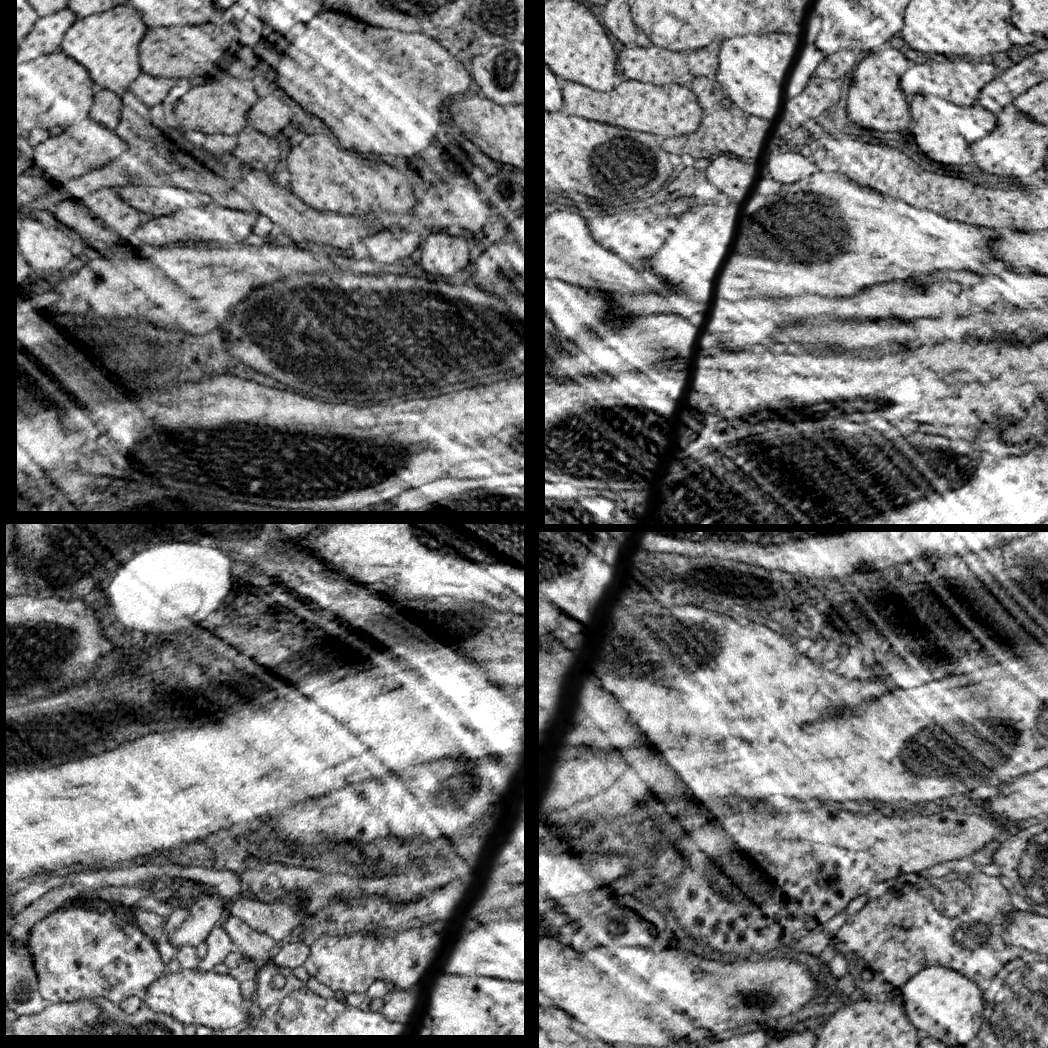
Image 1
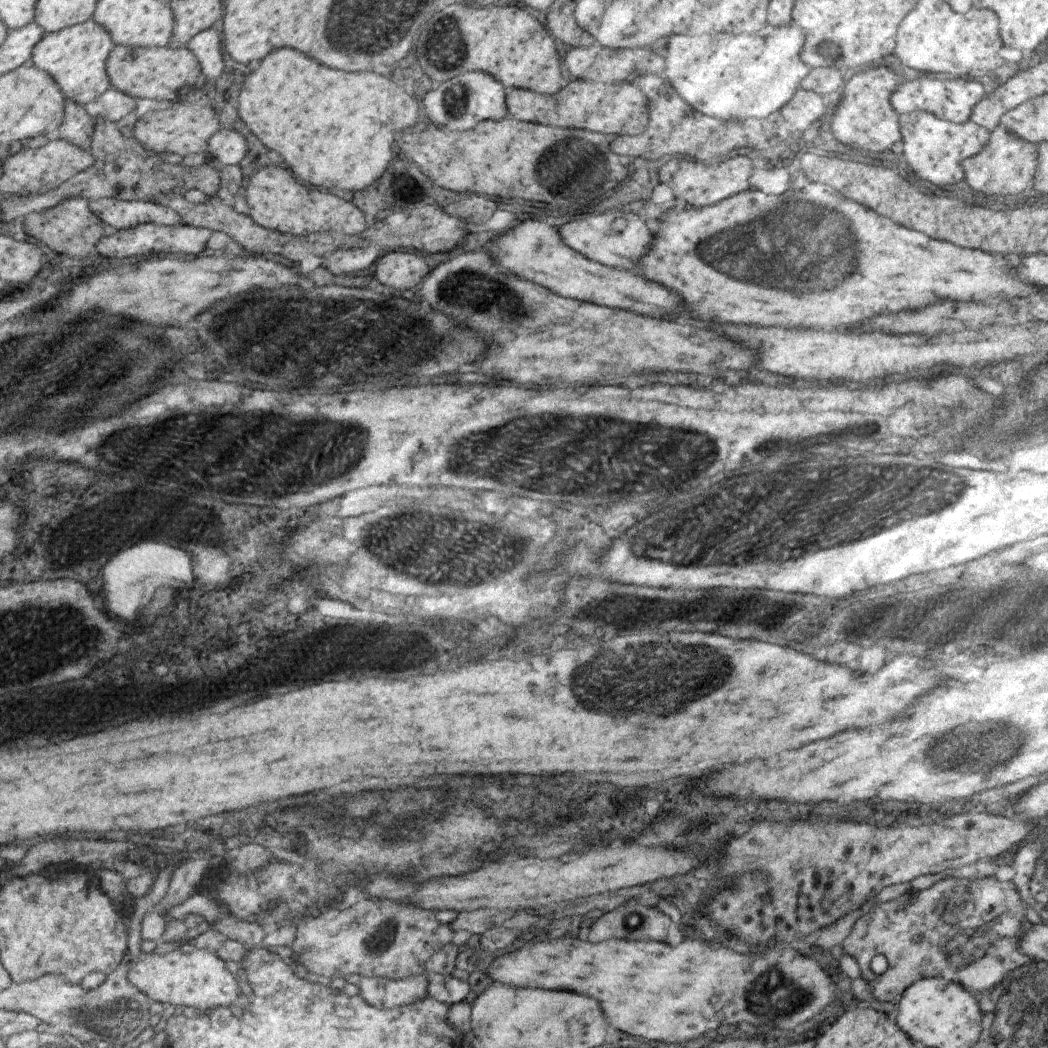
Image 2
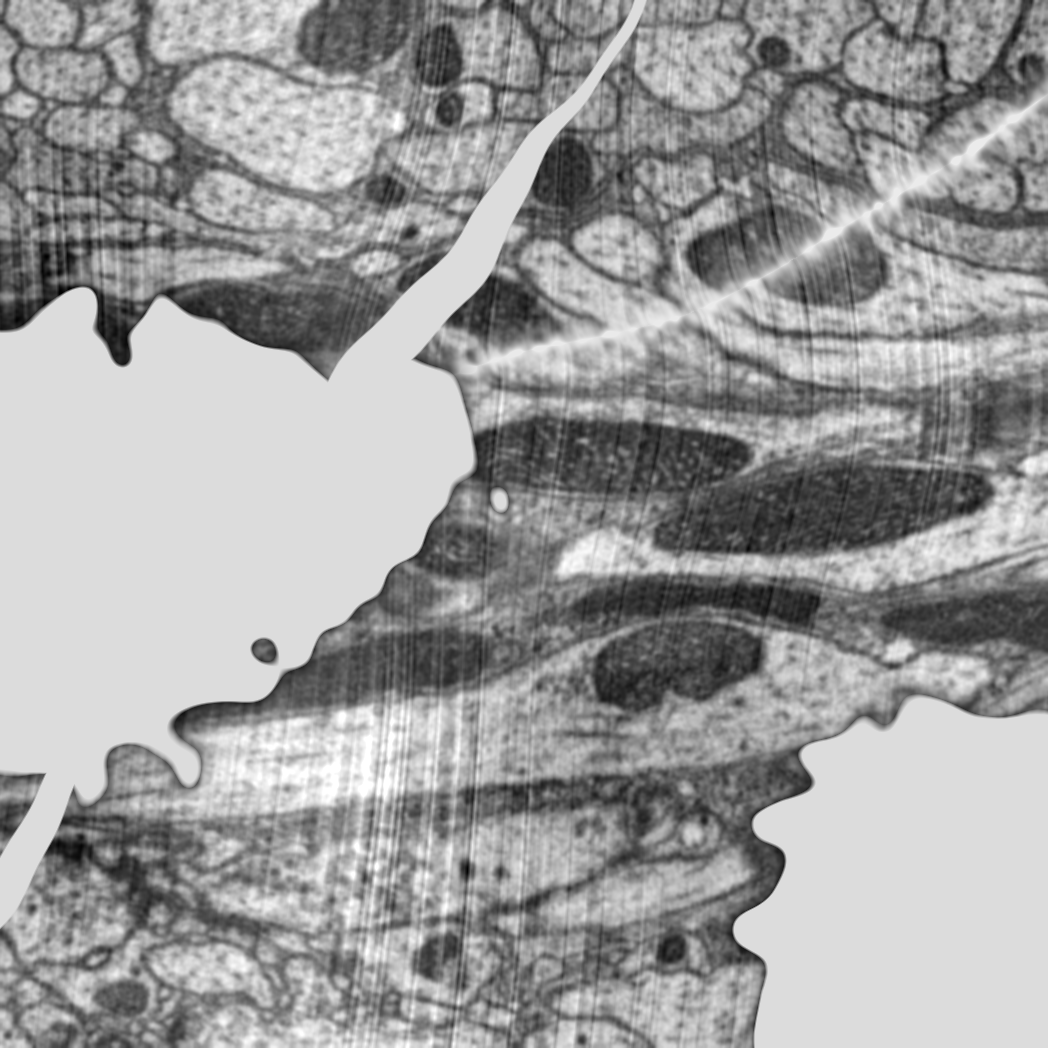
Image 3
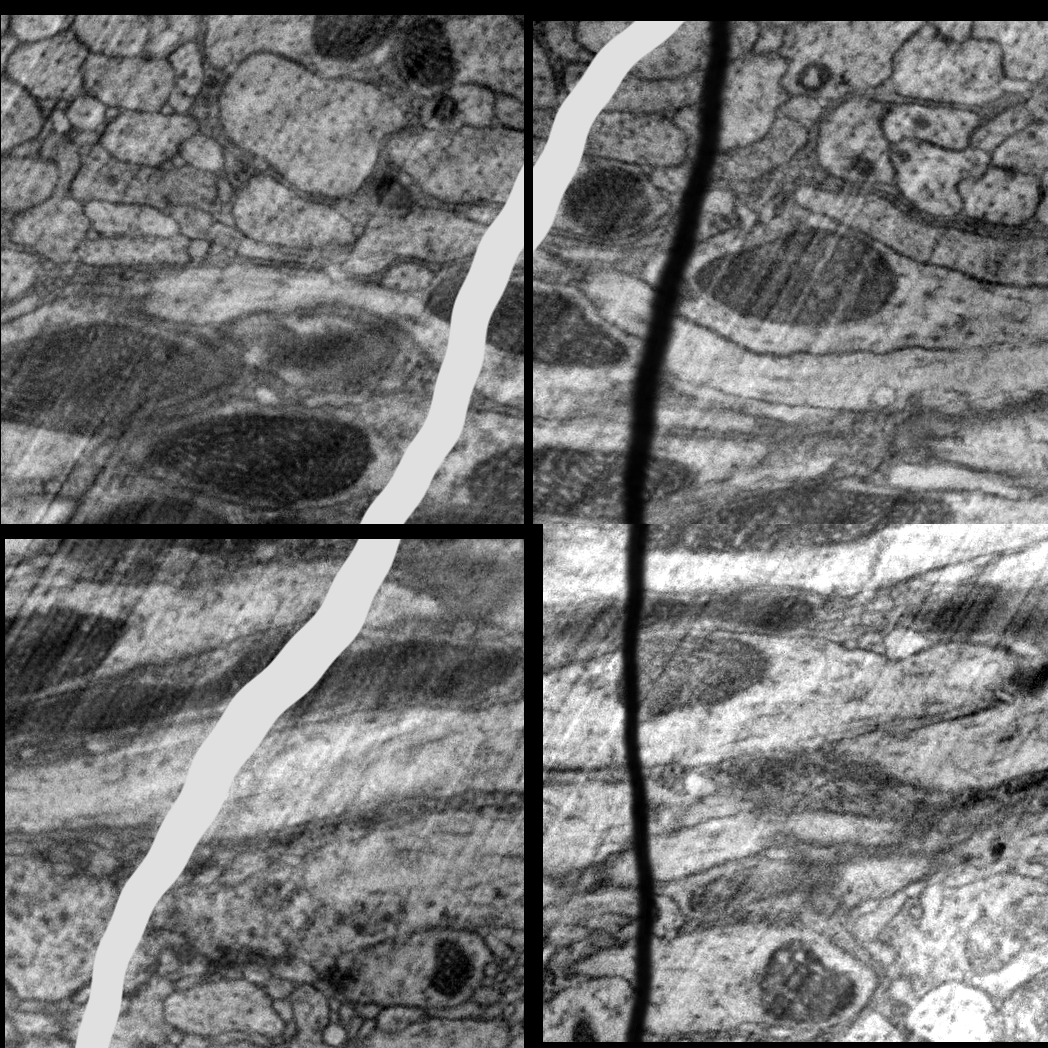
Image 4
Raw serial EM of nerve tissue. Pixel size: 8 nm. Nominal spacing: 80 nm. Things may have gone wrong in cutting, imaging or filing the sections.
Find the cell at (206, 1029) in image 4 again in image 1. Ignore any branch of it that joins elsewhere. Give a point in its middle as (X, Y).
(218, 1001)

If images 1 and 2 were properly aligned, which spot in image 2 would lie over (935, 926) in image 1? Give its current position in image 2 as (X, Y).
(939, 935)

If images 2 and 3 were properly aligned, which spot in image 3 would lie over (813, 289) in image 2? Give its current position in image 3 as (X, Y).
(832, 297)

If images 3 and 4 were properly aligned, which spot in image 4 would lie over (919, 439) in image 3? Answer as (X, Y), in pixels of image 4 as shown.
(890, 459)

